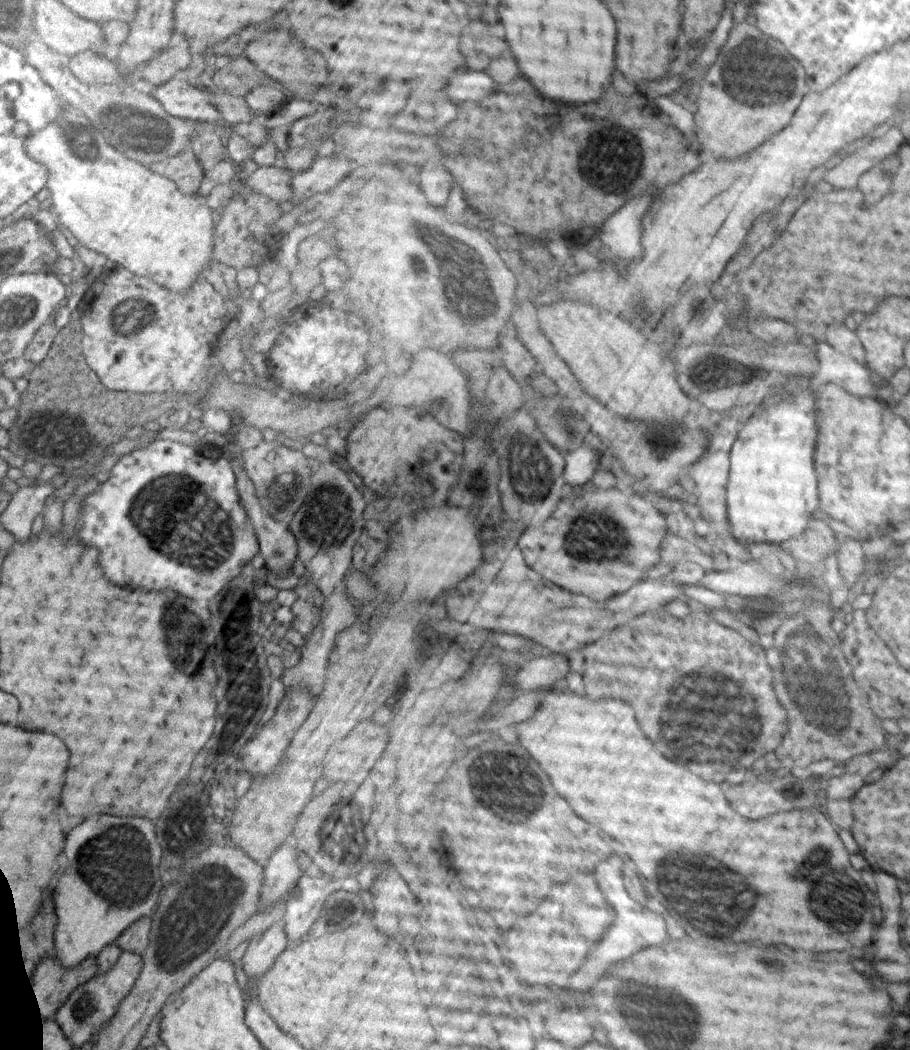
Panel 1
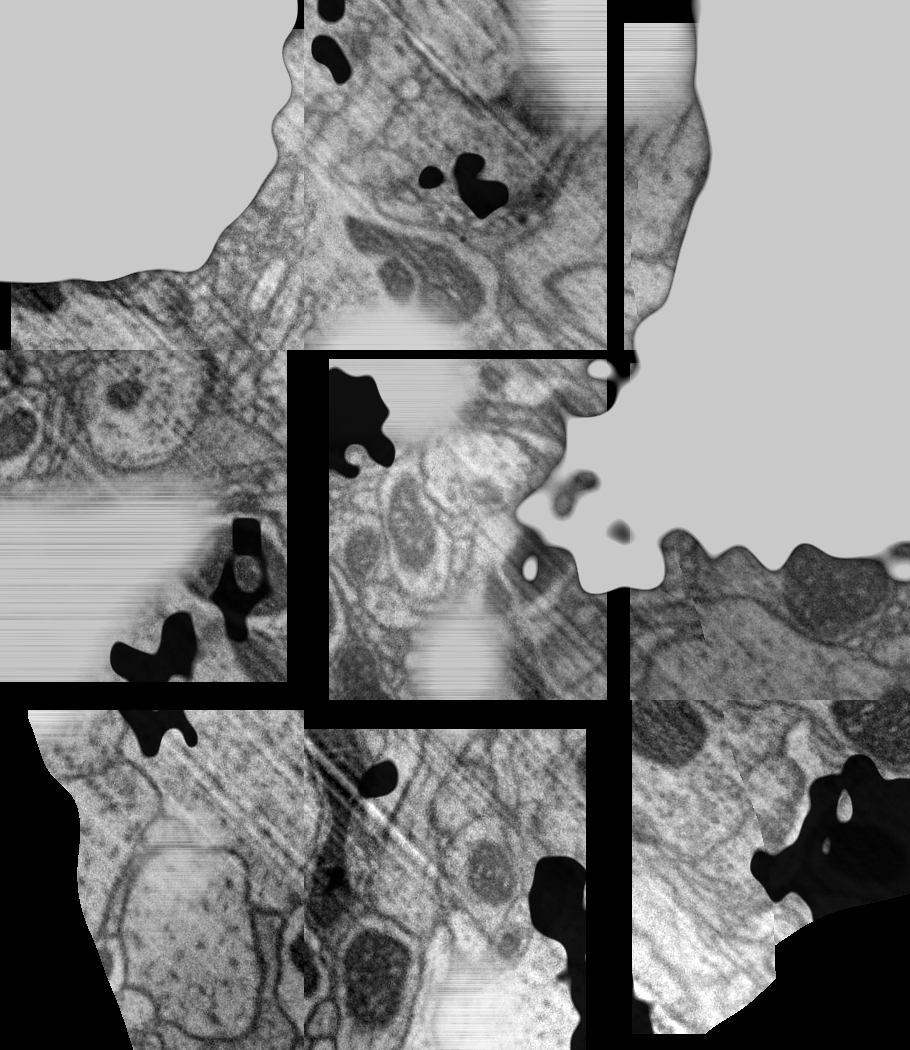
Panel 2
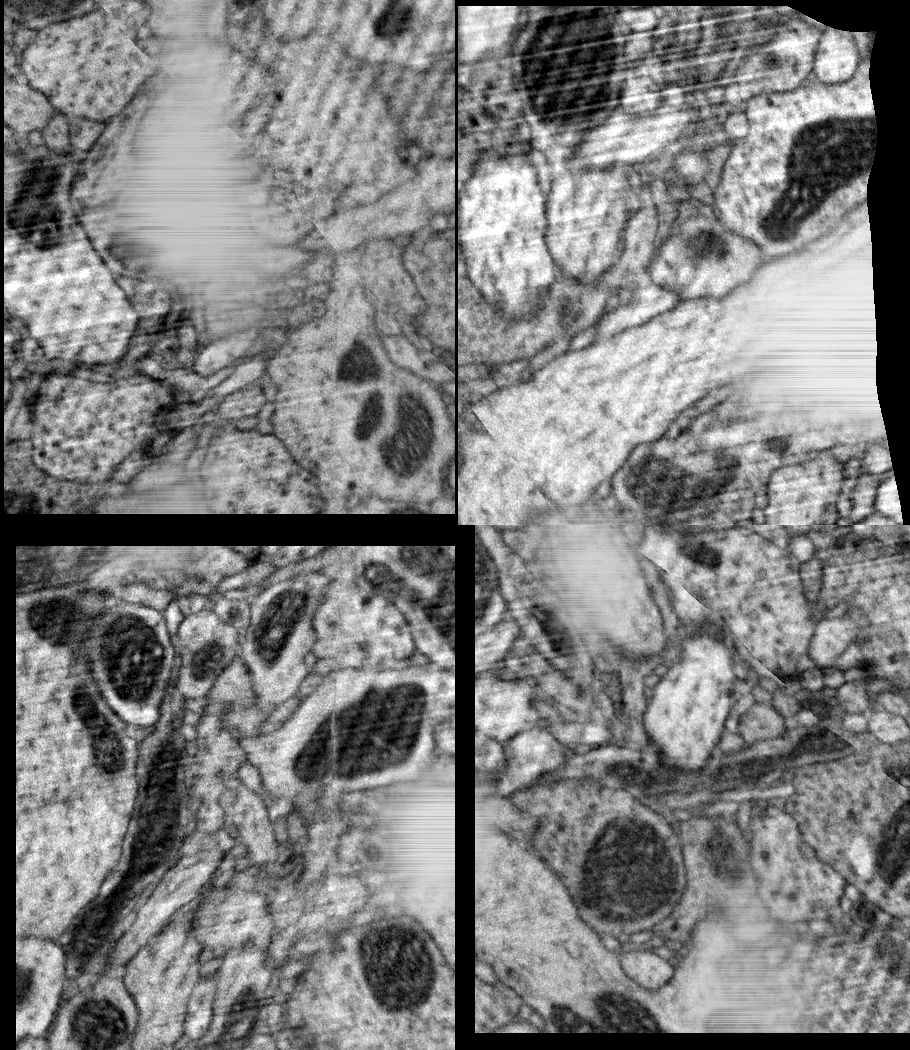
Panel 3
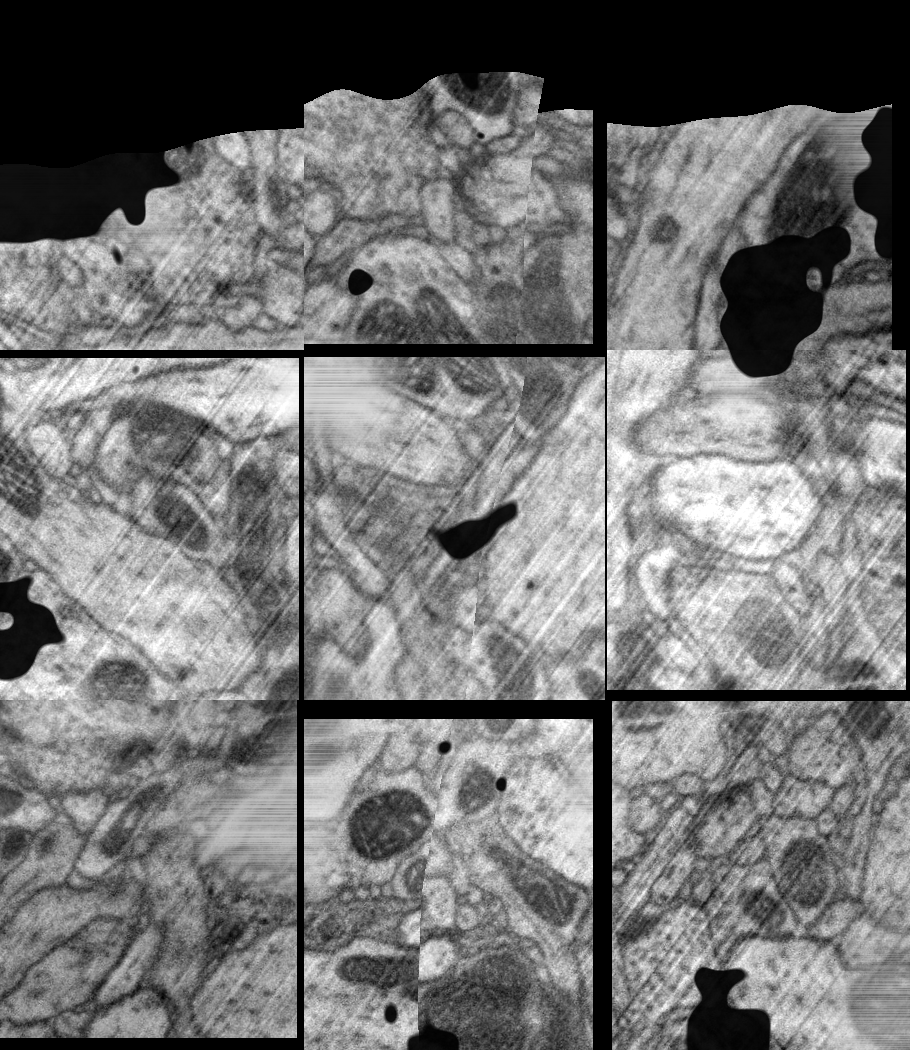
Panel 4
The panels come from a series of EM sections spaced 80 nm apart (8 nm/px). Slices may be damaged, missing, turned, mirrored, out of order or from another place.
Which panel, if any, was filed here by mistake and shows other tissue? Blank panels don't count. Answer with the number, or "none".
none

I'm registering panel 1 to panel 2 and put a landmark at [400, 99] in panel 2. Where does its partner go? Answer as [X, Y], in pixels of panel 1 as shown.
[480, 98]

